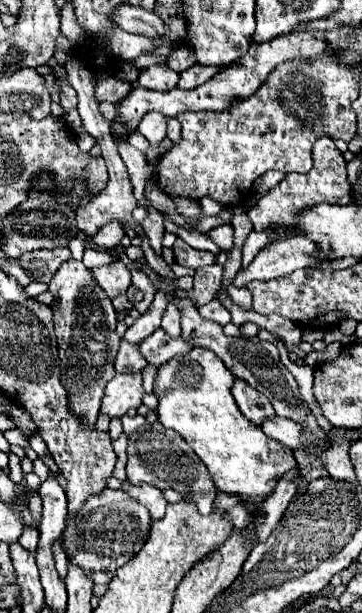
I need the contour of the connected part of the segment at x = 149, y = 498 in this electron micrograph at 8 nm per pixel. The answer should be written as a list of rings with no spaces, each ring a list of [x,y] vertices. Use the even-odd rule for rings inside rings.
[[[131,482],[123,484],[123,490],[127,494],[131,494],[133,498],[137,498],[153,516],[153,520],[159,520],[165,516],[165,510],[167,510],[167,500],[163,496],[161,490],[153,488],[153,486],[133,486]]]

